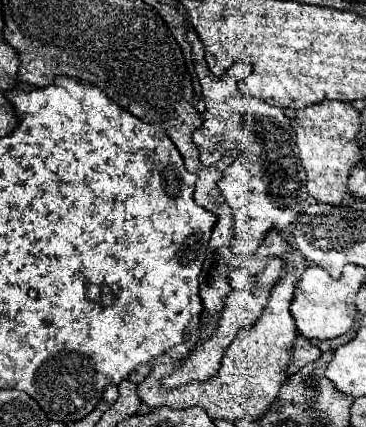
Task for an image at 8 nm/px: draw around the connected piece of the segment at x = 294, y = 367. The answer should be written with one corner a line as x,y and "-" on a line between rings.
301,335
295,339
295,347
291,349
291,363
287,367
287,375
293,375
295,371
299,371
303,365
315,361
321,357
321,349
315,347
311,341
303,339

